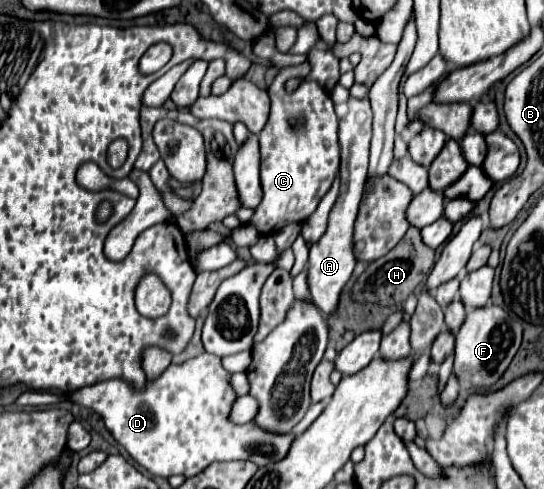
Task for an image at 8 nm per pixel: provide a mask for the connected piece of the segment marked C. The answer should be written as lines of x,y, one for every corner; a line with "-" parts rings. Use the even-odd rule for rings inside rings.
309,60
299,66
285,66
267,90
271,98
271,114
259,134
261,186
265,196
251,218
259,234
277,234
281,226
305,222
315,212
321,198
331,190
339,170
337,116
327,90
315,80
303,82
293,94
285,90
289,78
307,76
309,72

